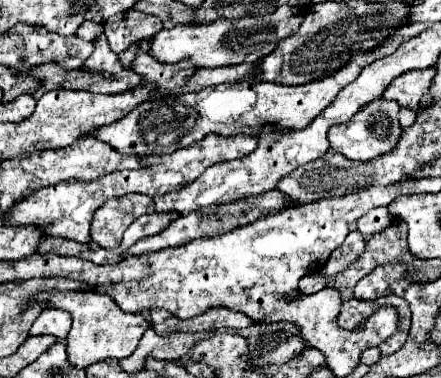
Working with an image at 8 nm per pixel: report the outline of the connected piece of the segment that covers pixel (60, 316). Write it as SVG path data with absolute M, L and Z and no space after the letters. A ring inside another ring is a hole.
M44 309L40 317L34 321L30 335L52 335L56 339L66 339L70 325L72 325L72 319L66 311Z

